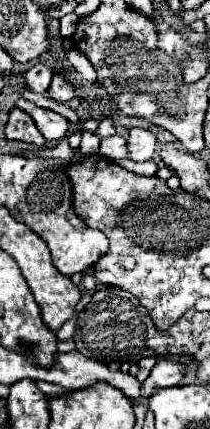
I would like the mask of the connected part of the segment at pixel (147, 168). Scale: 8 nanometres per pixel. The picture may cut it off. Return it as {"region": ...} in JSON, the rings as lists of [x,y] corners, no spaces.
{"region":[[[123,158],[116,159],[114,162],[127,169],[128,171],[140,173],[140,175],[154,175],[154,171],[158,169],[154,161],[134,162],[128,158]]]}

